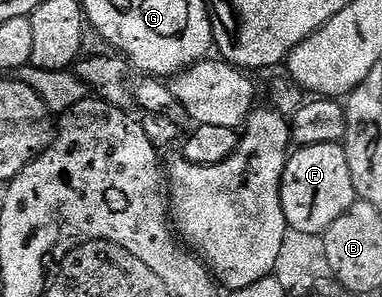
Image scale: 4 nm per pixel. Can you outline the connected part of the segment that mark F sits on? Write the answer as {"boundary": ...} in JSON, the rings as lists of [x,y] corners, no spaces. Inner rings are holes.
{"boundary":[[[334,142],[298,147],[285,164],[279,195],[285,220],[292,231],[326,234],[333,220],[349,212],[349,208],[357,201],[353,176],[349,176],[349,160],[345,160],[342,145]]]}

